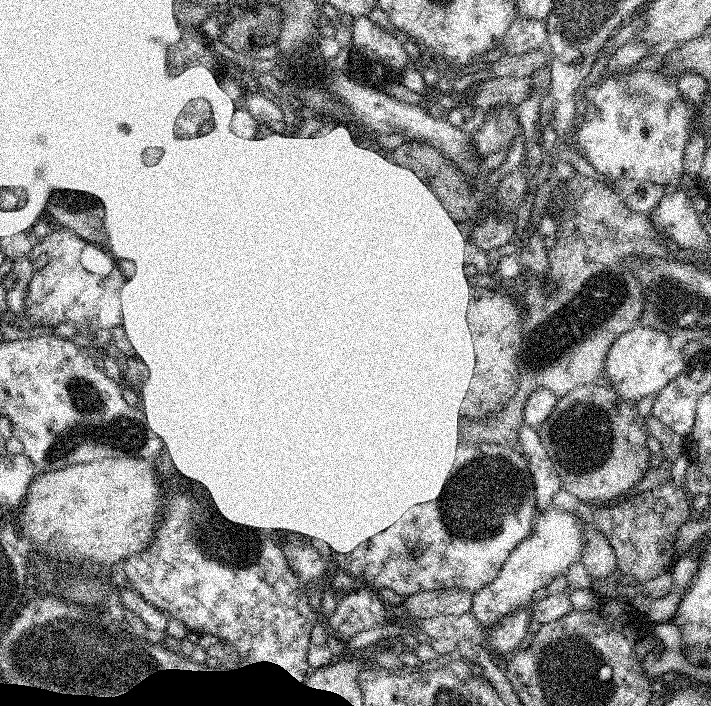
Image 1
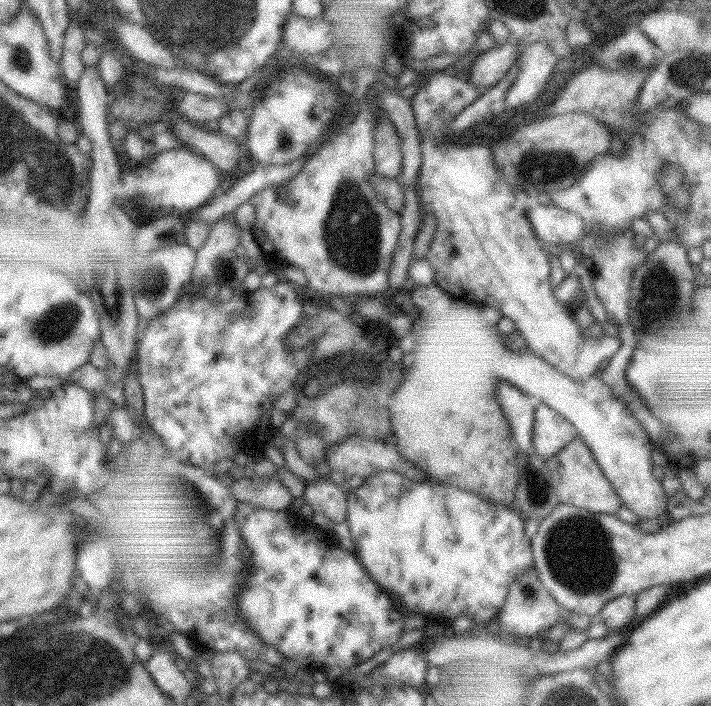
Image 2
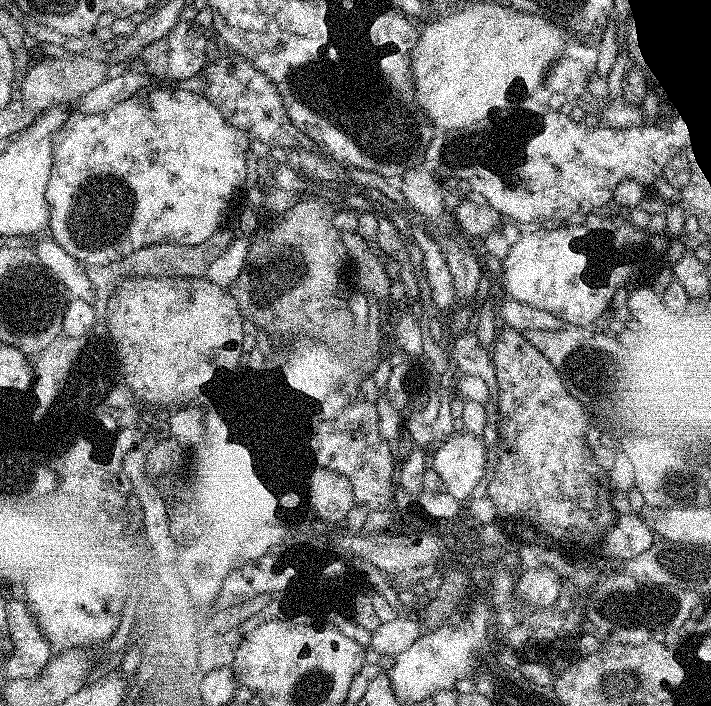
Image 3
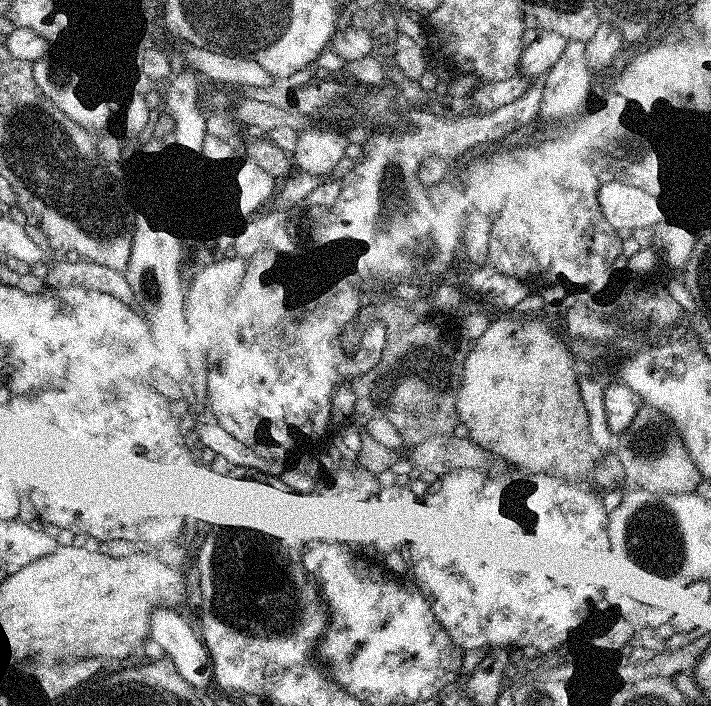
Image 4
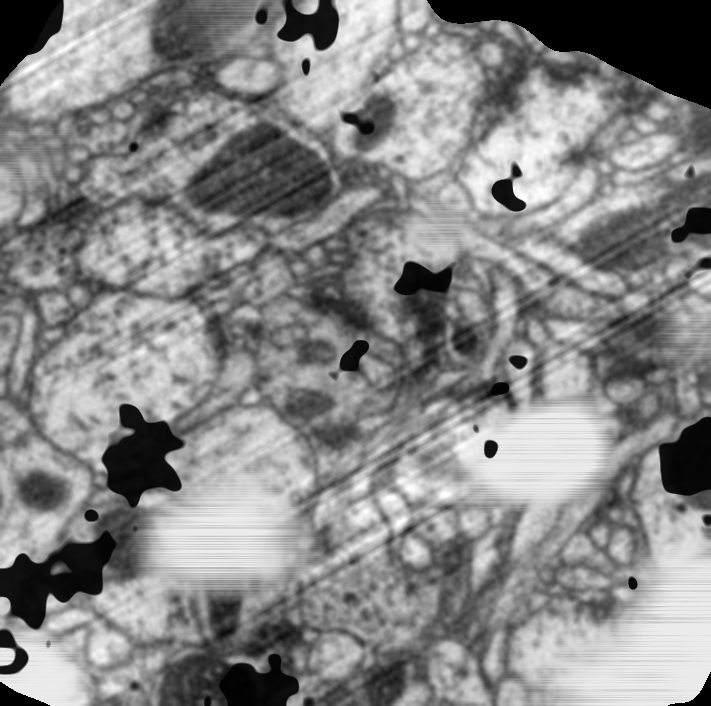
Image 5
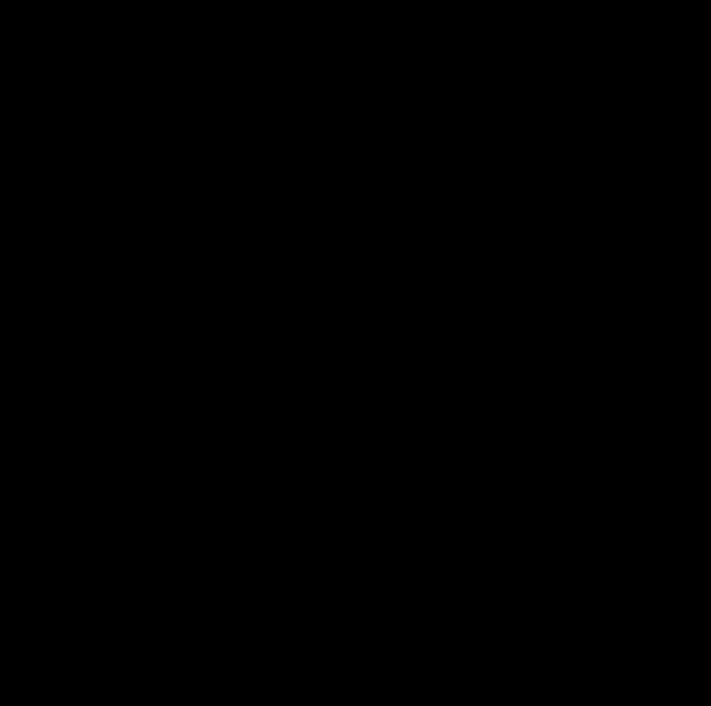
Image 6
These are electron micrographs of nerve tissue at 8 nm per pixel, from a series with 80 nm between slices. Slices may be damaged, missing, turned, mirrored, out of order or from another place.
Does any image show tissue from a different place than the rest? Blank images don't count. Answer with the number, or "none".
none

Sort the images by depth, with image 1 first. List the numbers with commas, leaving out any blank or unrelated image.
1, 3, 5, 4, 2

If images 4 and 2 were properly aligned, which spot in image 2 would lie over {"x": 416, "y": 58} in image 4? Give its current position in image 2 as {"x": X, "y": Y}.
{"x": 380, "y": 53}

